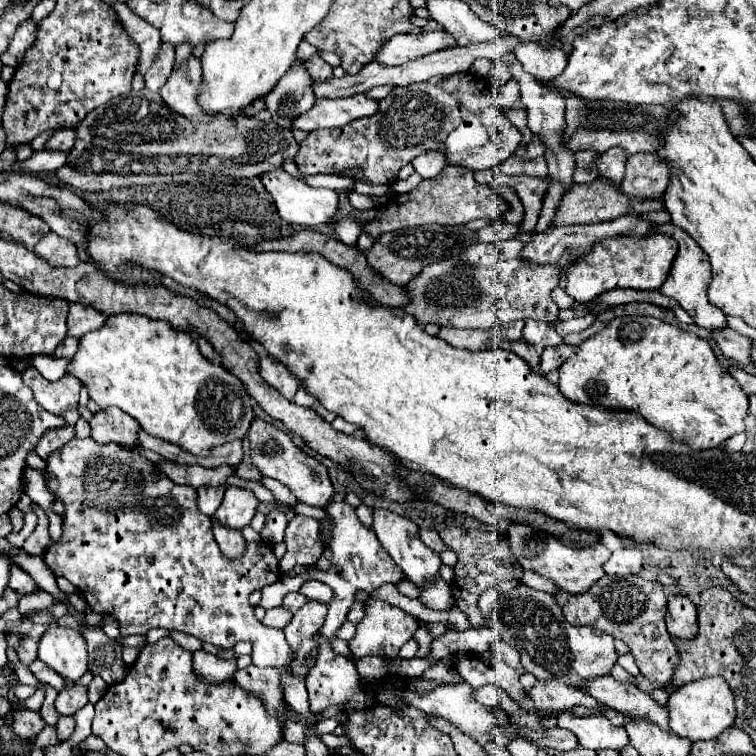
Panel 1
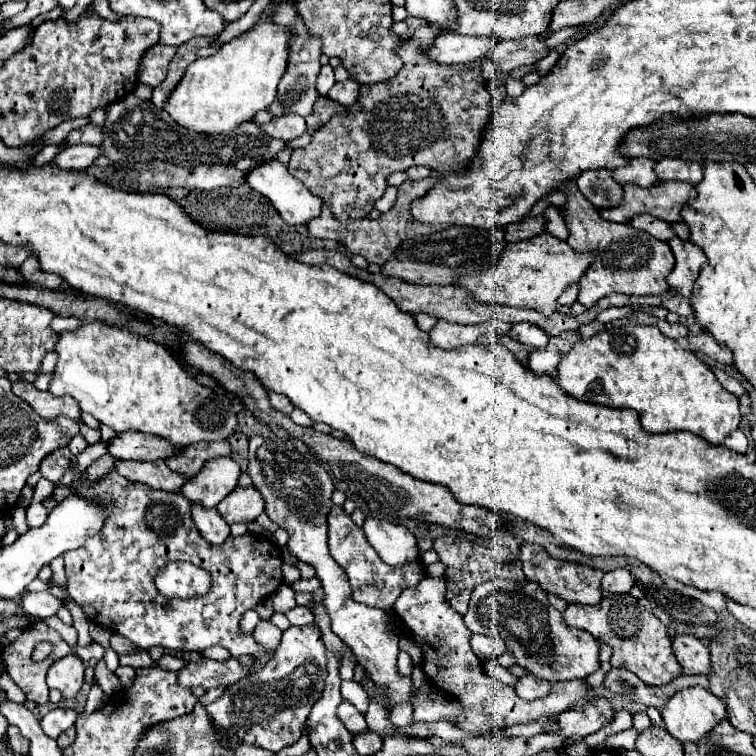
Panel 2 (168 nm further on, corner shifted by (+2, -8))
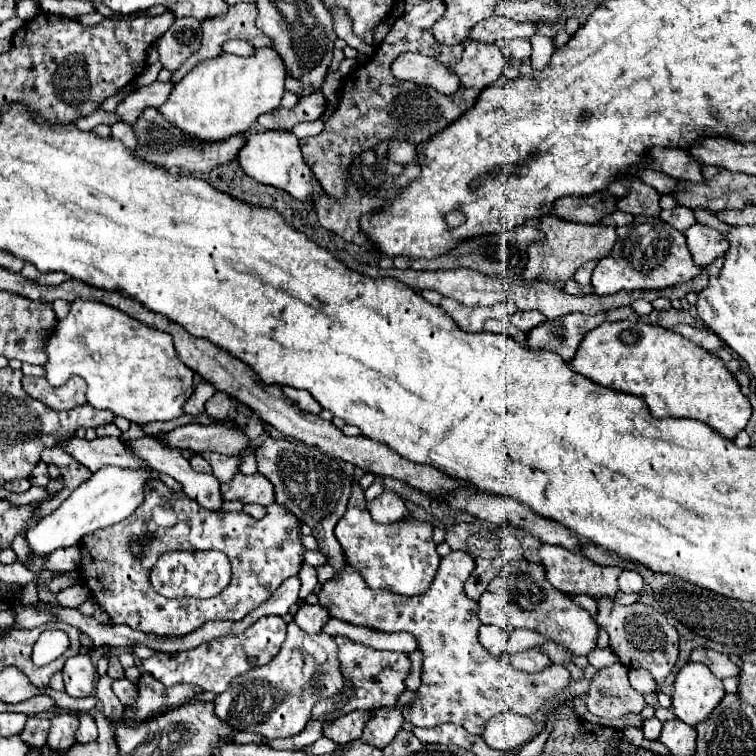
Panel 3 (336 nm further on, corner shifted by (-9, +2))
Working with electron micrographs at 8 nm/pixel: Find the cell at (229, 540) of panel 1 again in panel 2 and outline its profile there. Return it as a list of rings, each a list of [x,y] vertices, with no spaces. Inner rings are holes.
[[[199,502],[191,504],[193,520],[201,532],[201,536],[211,544],[223,544],[229,536],[229,524],[217,514],[217,508],[205,508]]]

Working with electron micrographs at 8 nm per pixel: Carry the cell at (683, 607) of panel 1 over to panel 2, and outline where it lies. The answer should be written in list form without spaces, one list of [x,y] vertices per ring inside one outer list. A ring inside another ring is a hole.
[[[677,636],[673,640],[673,652],[677,662],[681,664],[683,676],[693,674],[709,674],[711,672],[711,660],[709,660],[709,648],[697,640],[695,636]]]

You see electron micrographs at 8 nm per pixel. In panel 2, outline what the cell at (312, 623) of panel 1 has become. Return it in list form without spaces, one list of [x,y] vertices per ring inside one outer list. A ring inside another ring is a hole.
[[[315,624],[291,626],[289,630],[283,632],[281,644],[275,656],[271,658],[271,662],[265,664],[259,672],[253,672],[241,678],[239,682],[235,682],[233,686],[227,686],[223,696],[207,706],[207,712],[217,726],[221,726],[223,730],[231,730],[231,734],[239,742],[255,744],[255,746],[261,746],[263,750],[279,752],[301,738],[309,710],[313,708],[317,698],[321,698],[321,690],[325,686],[325,666],[327,666],[327,658],[325,658],[325,646],[321,640],[321,630]]]

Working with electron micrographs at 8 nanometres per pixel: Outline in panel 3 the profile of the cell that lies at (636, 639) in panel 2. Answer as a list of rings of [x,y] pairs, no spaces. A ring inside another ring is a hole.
[[[602,596],[598,598],[598,612],[596,624],[608,632],[610,648],[620,658],[620,662],[628,668],[646,668],[656,682],[662,682],[672,672],[678,660],[678,632],[676,628],[662,616],[660,612],[652,610],[646,604],[630,604],[620,606],[616,600]]]

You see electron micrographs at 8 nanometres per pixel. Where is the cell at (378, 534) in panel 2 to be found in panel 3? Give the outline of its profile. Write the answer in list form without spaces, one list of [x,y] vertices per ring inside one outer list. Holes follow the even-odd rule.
[[[384,492],[376,500],[368,502],[368,508],[370,508],[372,518],[376,522],[384,522],[384,524],[400,522],[400,520],[406,520],[410,516],[406,504],[392,492]]]

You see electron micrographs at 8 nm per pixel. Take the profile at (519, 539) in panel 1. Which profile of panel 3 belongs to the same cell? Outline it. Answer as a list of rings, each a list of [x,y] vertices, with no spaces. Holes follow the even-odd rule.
[[[542,544],[540,550],[540,560],[544,564],[546,570],[546,578],[550,580],[552,586],[556,586],[560,592],[564,594],[588,594],[592,598],[600,598],[600,596],[610,596],[614,598],[618,592],[618,574],[622,572],[618,566],[600,566],[592,560],[588,560],[586,556],[578,554],[578,552],[570,552],[562,546],[556,544]]]

